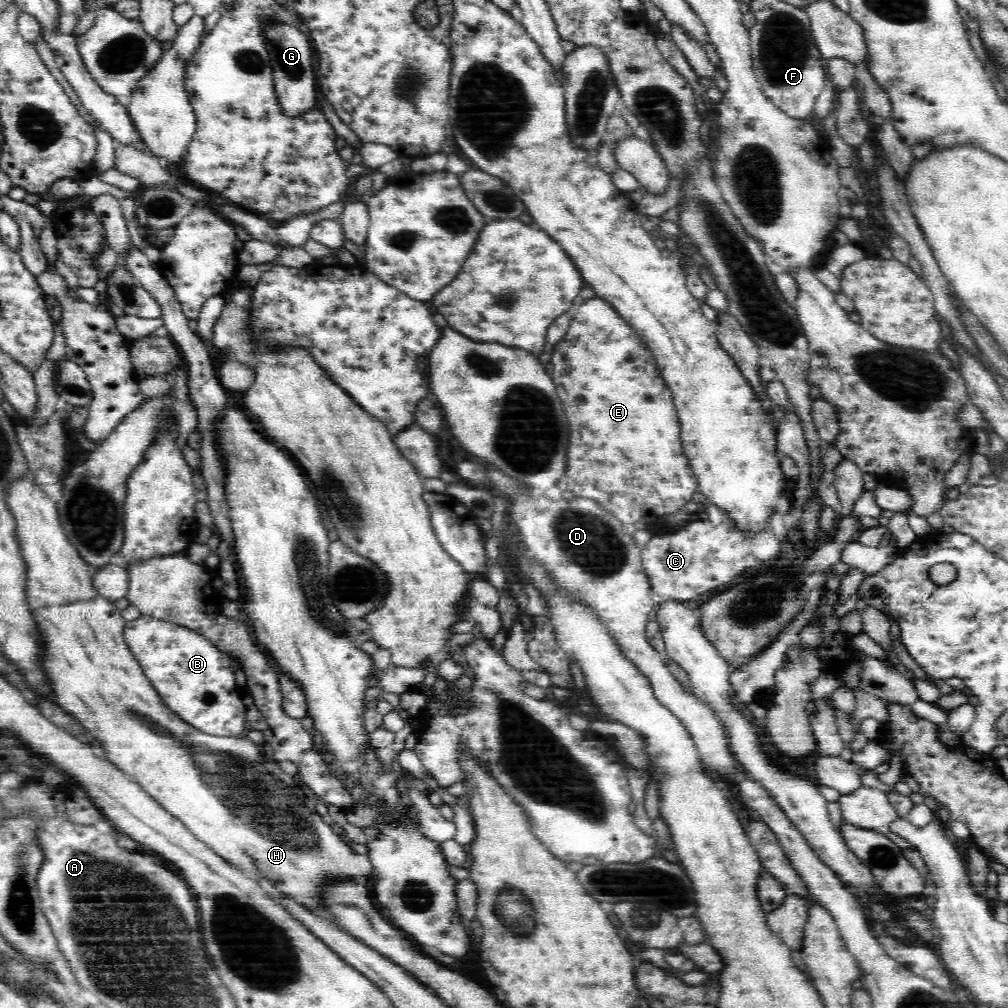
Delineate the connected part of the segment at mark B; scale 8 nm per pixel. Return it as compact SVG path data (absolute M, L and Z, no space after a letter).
M148 615L126 622L123 639L153 687L161 694L161 700L182 720L202 732L245 736L249 730L246 705L242 702L243 691L236 684L230 655L219 651L212 641L192 628Z

